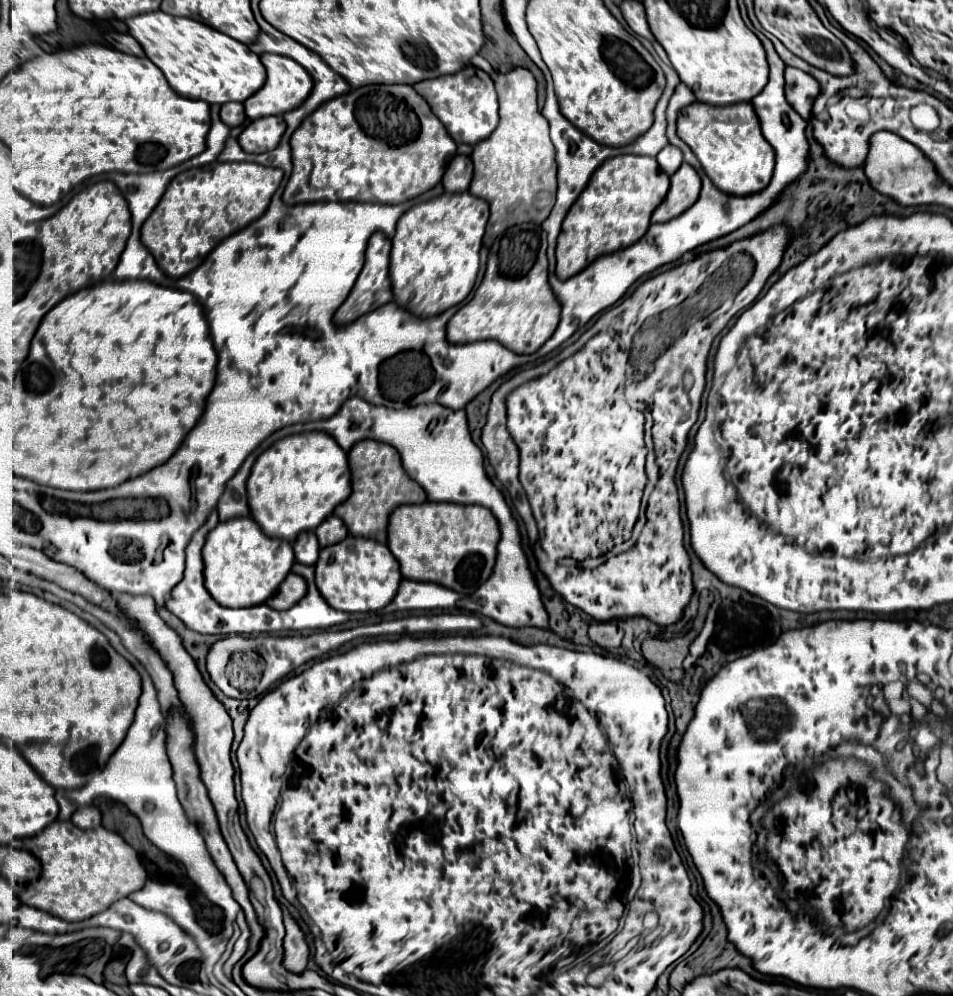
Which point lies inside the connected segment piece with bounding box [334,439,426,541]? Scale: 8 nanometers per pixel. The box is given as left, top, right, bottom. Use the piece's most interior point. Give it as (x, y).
(379, 483)

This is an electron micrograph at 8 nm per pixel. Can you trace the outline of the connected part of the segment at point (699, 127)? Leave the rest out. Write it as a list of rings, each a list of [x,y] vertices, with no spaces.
[[[704,103],[690,105],[678,117],[678,137],[692,149],[710,181],[724,193],[758,193],[772,179],[774,149],[762,137],[760,123],[752,103],[726,107],[710,107]]]

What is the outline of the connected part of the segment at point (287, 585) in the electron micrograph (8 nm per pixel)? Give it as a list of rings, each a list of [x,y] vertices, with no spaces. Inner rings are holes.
[[[290,573],[290,575],[282,581],[282,585],[278,587],[278,591],[266,601],[266,605],[272,607],[272,609],[278,609],[278,611],[290,609],[292,605],[296,605],[296,603],[306,595],[306,589],[308,589],[308,587],[306,587],[304,577]]]

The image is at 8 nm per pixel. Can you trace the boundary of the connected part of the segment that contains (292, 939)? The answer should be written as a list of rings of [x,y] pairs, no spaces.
[[[282,907],[284,911],[284,925],[286,925],[286,937],[284,937],[284,967],[290,973],[304,973],[306,971],[306,963],[308,963],[308,945],[304,941],[304,935],[298,927],[298,923],[290,917],[290,913],[286,911],[286,907]]]

